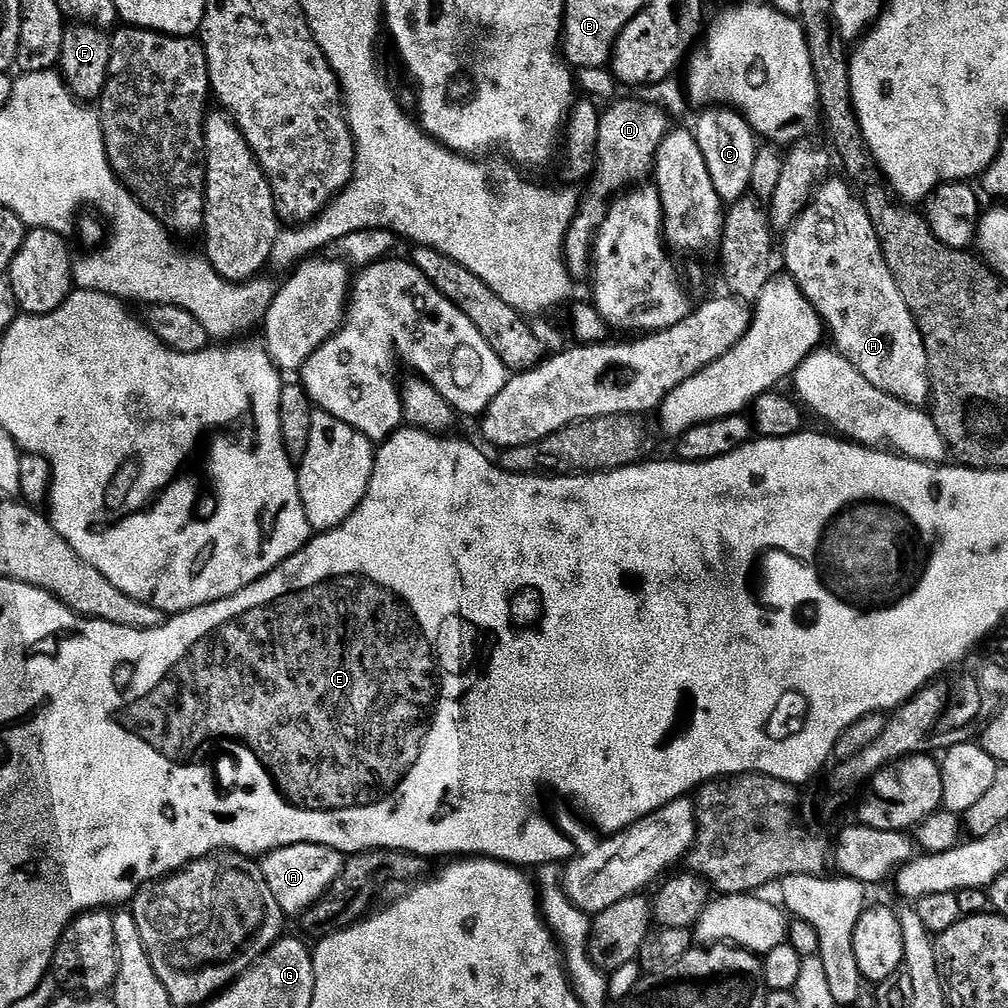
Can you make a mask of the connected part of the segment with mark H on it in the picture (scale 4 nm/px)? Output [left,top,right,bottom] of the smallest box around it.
[782,178,932,408]

